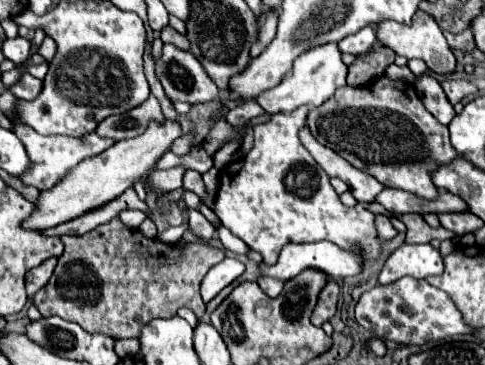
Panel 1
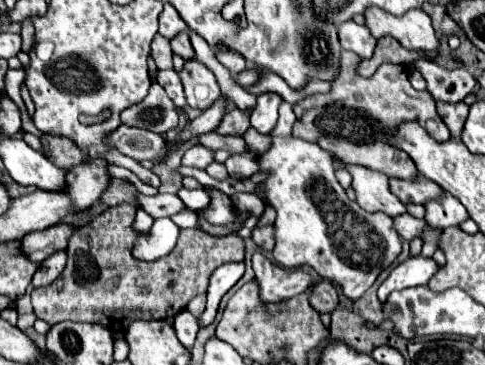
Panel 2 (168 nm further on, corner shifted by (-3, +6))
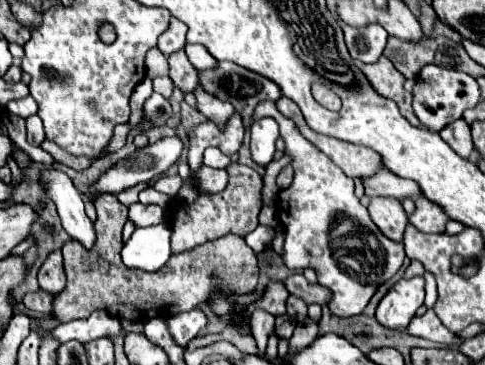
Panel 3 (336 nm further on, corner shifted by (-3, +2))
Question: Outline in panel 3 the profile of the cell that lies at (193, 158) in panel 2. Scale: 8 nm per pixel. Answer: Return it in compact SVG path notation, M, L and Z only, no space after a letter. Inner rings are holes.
M207 148L203 154L203 164L211 166L211 168L225 168L229 164L229 156L225 156L221 150L217 148Z

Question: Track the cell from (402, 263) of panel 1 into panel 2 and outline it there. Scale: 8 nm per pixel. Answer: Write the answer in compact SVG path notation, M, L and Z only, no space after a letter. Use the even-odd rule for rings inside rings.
M413 256L391 270L389 278L379 286L377 296L381 302L385 302L393 290L403 290L409 286L427 286L429 278L435 272L437 272L435 260L423 258L423 256Z

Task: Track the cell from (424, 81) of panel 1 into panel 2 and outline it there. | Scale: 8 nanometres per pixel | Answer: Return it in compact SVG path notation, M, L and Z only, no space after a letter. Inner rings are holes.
M437 102L437 112L439 112L441 120L447 124L451 138L459 138L463 124L465 124L465 118L467 118L467 112L469 112L469 106L463 102L459 102L459 104Z

